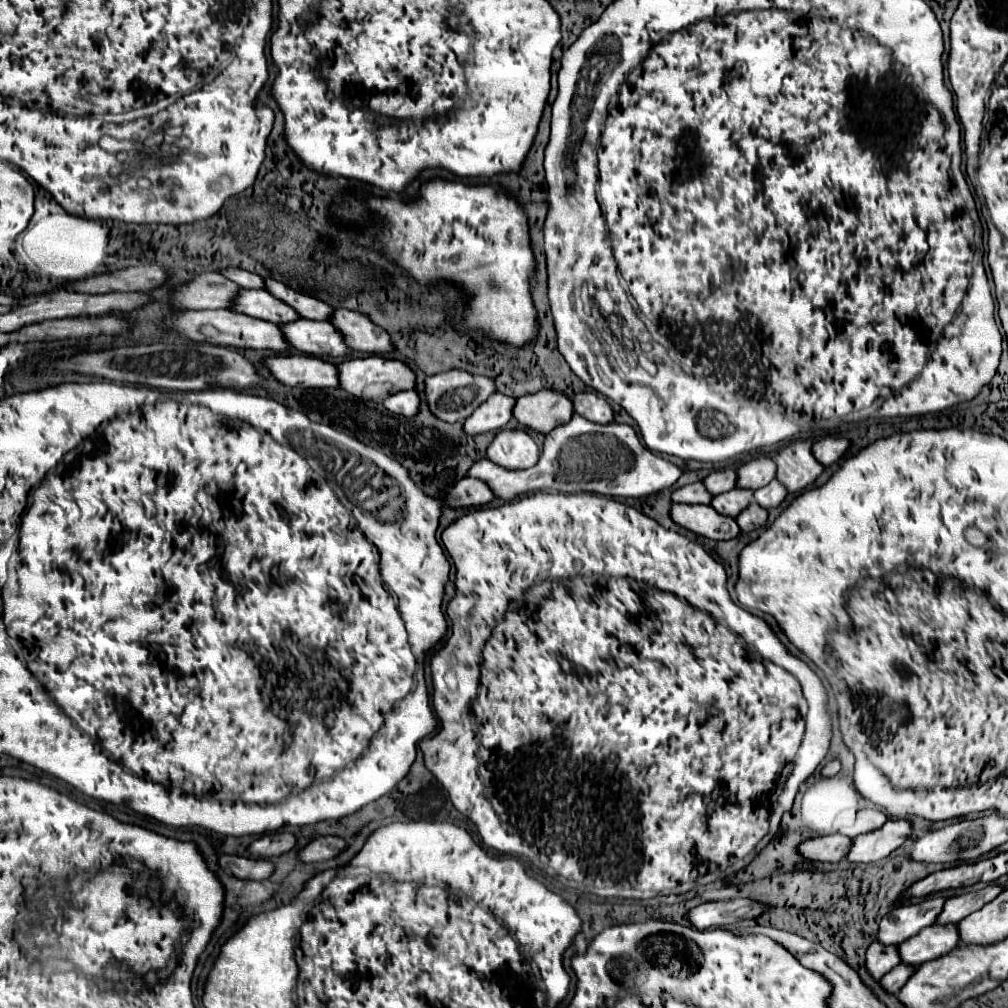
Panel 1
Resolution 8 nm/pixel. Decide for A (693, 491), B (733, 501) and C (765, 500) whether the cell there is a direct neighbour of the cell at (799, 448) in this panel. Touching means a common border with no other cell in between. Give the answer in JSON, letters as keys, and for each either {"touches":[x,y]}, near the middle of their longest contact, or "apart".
{"A":"apart","B":"apart","C":{"touches":[781,484]}}

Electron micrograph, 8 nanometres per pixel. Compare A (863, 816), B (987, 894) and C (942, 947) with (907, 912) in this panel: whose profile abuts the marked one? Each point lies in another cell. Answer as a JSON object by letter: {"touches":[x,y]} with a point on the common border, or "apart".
{"A":"apart","B":{"touches":[940,911]},"C":{"touches":[915,933]}}

